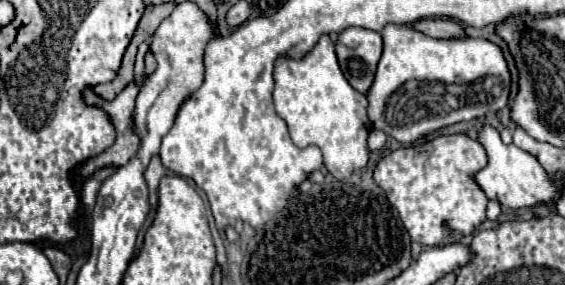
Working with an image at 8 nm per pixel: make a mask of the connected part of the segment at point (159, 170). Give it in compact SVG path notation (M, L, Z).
M153 155L151 159L149 159L149 165L147 165L147 169L145 169L145 181L147 181L147 185L149 185L149 205L151 205L151 209L155 209L157 207L157 189L159 189L159 181L161 181L161 177L165 177L169 171L161 165L161 161L159 161L159 157L157 155Z

